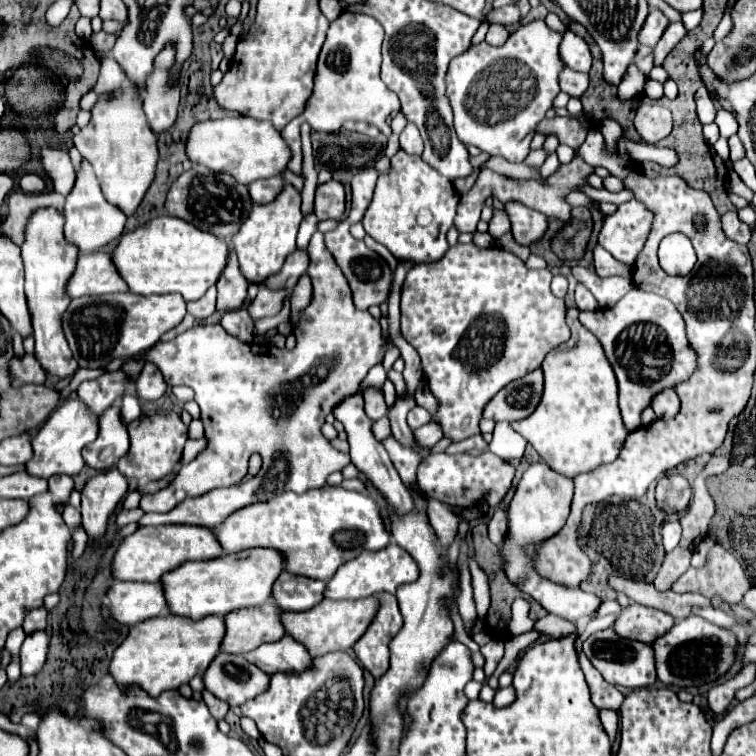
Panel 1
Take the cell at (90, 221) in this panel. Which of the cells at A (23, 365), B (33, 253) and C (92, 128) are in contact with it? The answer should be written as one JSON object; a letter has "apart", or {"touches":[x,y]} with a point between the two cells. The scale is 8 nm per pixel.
{"A":"apart","B":{"touches":[65,236]},"C":{"touches":[102,189]}}

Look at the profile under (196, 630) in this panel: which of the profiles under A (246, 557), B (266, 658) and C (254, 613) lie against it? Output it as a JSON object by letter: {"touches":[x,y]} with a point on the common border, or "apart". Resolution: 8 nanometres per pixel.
{"A":{"touches":[193,618]},"B":"apart","C":{"touches":[223,634]}}

